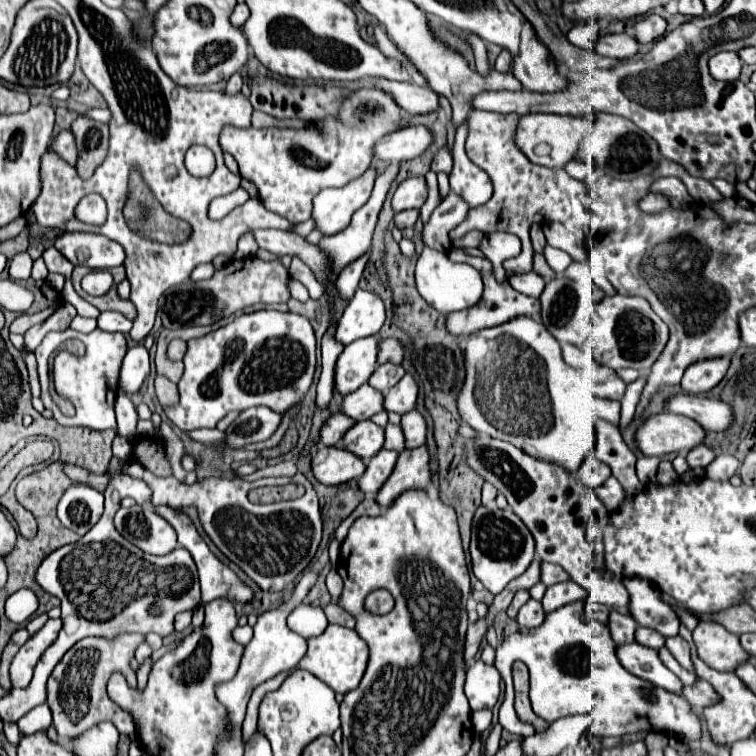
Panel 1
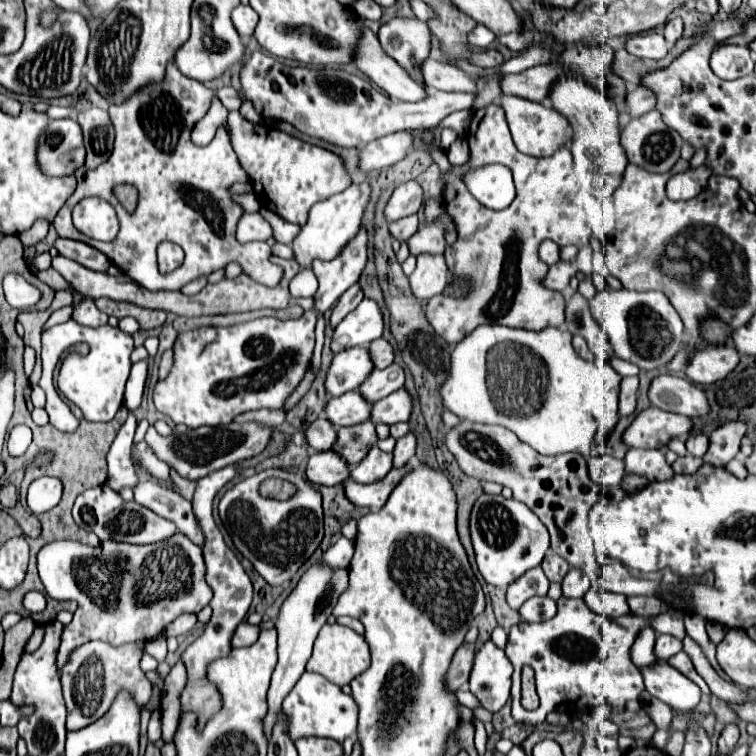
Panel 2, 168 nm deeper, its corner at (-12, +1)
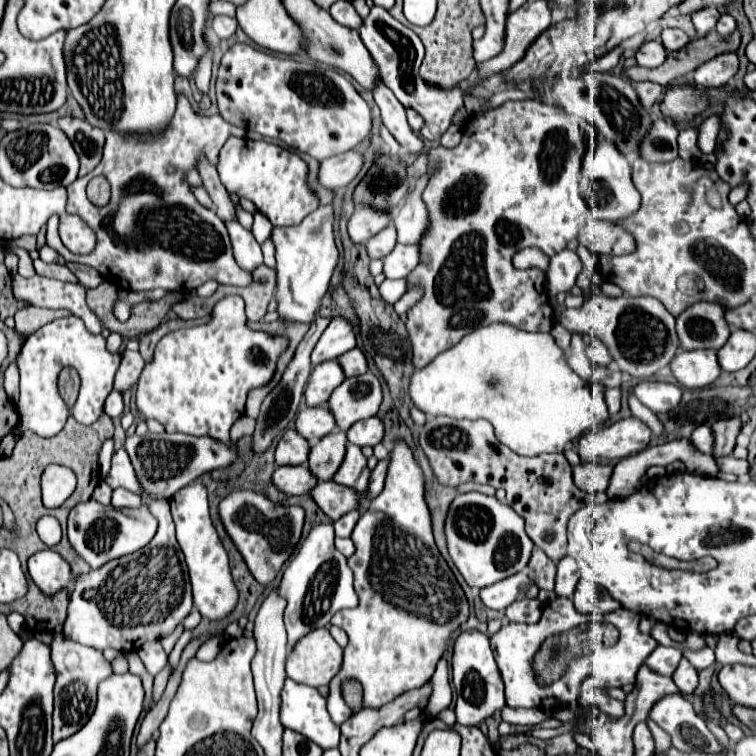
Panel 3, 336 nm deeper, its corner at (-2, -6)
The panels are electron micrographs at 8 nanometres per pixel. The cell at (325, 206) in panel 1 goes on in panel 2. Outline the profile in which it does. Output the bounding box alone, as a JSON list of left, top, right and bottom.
[292,182,372,266]

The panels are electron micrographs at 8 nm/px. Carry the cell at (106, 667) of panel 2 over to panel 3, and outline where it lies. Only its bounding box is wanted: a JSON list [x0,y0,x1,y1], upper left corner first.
[52,633,112,743]

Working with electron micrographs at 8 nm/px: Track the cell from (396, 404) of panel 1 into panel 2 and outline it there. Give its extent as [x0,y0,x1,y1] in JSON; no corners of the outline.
[370,388,412,426]

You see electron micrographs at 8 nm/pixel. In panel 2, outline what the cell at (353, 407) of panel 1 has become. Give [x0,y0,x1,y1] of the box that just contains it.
[324,390,372,428]

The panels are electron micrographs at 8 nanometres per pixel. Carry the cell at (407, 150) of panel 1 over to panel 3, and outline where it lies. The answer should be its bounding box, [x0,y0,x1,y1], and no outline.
[318,151,362,189]

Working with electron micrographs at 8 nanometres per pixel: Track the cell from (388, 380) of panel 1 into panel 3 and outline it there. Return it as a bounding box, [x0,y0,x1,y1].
[326,373,382,431]

